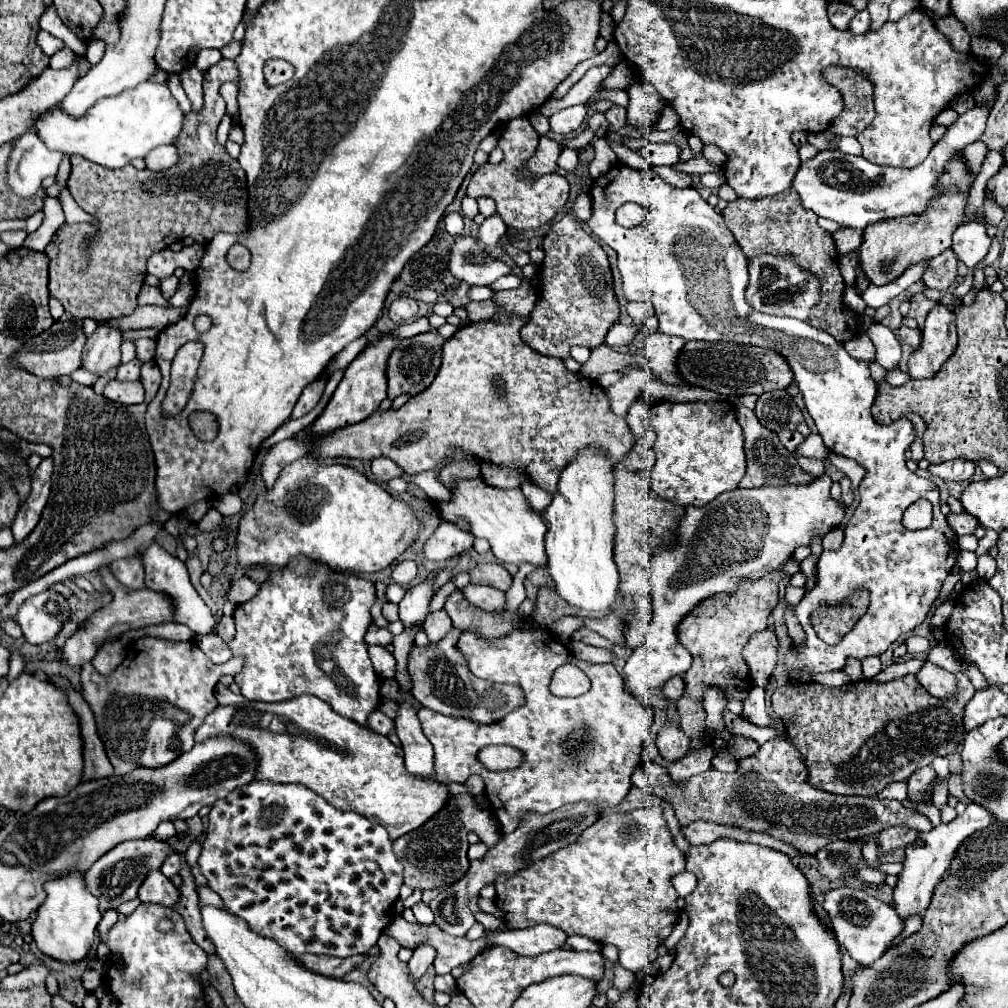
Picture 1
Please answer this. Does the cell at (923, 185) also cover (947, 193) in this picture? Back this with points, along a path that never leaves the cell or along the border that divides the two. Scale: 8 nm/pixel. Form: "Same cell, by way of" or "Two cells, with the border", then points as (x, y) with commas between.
Two cells, with the border (925, 215), (931, 204), (931, 199), (937, 194), (936, 184), (939, 183), (943, 173), (948, 171), (950, 165)

